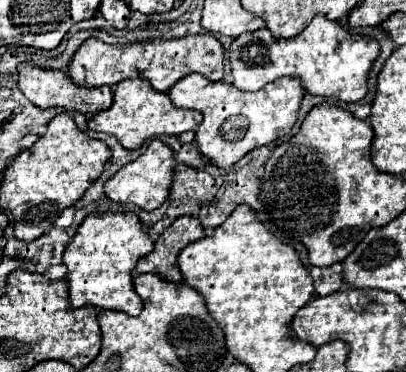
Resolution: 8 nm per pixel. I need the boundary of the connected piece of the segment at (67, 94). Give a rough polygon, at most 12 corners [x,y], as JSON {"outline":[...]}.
{"outline":[[19,64],[19,90],[39,108],[93,116],[111,88],[83,88],[67,72]]}

